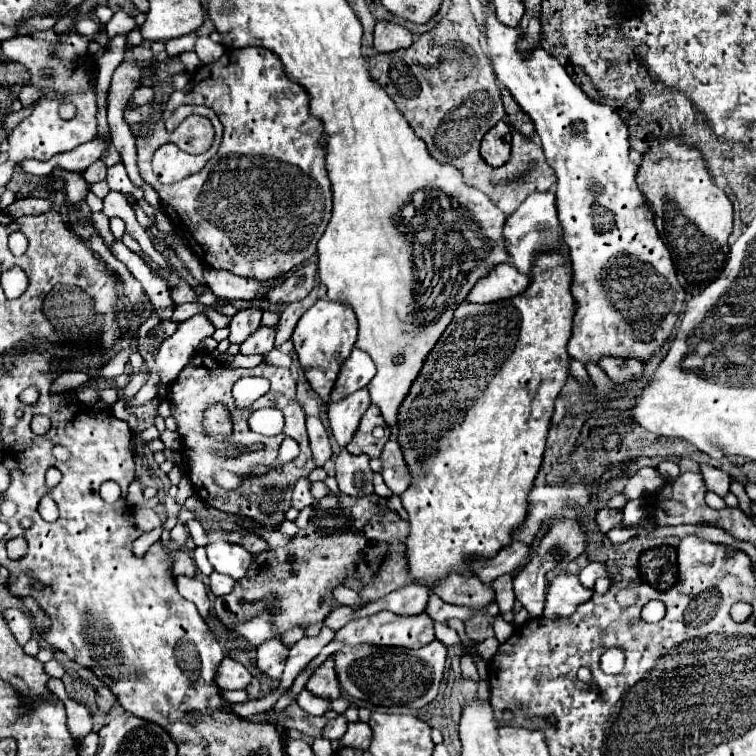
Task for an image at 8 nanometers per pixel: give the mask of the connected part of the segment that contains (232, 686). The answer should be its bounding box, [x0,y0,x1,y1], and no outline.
[217,658,253,690]

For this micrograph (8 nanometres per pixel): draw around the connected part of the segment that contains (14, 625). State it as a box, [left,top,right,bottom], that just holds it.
[3,608,31,646]

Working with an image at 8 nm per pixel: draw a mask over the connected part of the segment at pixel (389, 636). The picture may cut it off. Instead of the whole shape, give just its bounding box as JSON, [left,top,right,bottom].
[333,612,435,648]

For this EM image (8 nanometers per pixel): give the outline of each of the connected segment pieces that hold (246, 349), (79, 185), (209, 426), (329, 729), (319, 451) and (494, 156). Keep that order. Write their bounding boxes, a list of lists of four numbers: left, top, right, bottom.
[[241,324,275,356],[51,166,87,204],[203,404,233,440],[323,714,347,740],[307,416,331,466],[481,122,511,166]]

